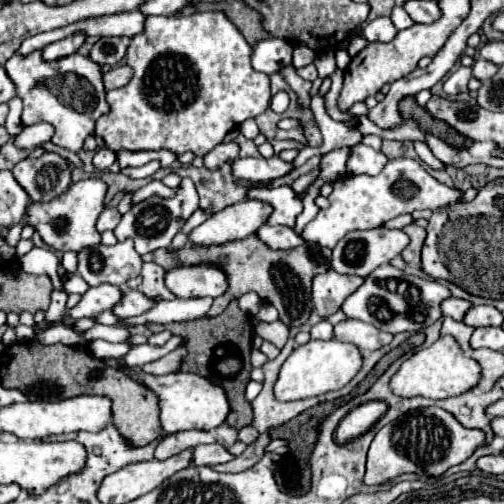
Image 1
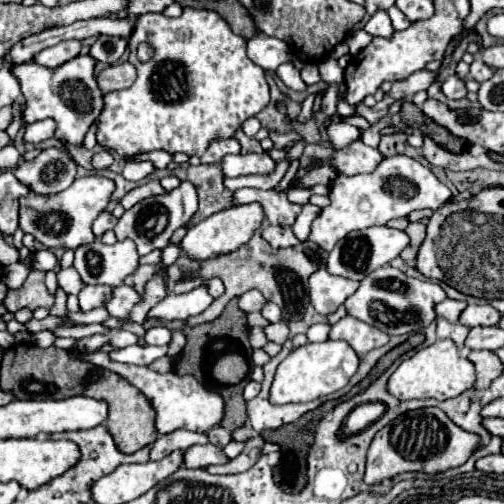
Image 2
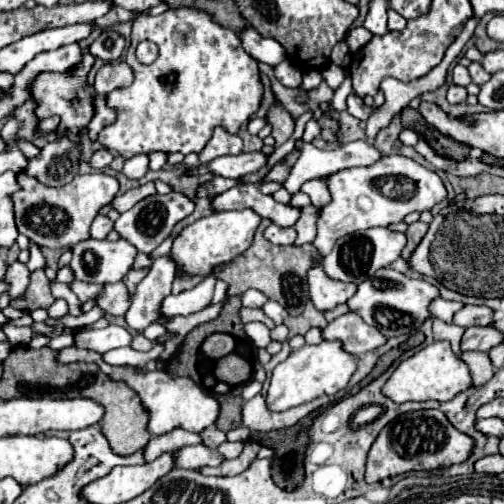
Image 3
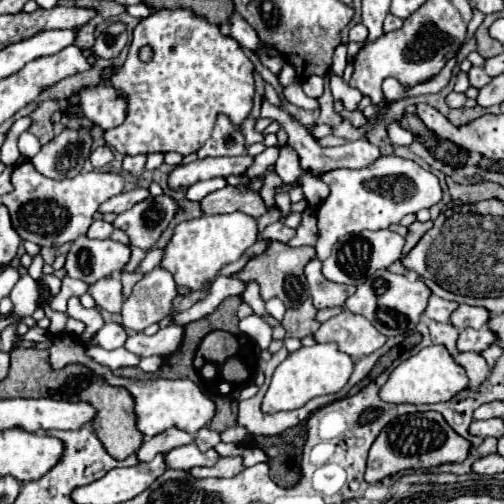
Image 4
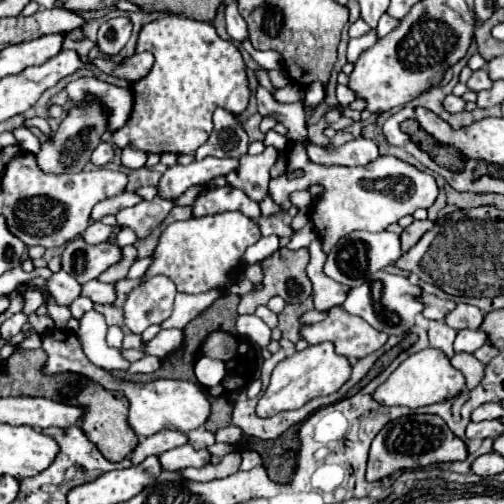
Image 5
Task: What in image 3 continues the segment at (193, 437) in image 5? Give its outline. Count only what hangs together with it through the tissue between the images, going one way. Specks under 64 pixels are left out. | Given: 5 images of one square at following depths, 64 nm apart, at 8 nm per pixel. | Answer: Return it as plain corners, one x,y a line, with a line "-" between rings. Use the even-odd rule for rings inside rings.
214,424
208,426
204,432
200,432
200,436
204,438
204,444
210,446
210,448
218,448
222,442
226,442
226,432
216,428

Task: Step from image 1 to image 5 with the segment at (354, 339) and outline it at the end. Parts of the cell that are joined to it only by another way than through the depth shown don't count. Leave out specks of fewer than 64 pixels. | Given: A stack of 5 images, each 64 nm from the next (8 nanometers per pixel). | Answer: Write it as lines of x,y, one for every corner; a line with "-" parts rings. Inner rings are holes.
332,308
326,320
304,326
302,336
308,340
308,344
320,344
328,340
336,346
338,354
354,360
376,352
388,340
384,332
378,332
360,316
344,312
344,308

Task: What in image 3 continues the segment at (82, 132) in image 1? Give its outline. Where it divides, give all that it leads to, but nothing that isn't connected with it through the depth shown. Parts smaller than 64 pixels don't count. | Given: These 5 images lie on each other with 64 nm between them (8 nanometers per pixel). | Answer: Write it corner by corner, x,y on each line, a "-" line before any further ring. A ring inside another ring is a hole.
84,54
82,62
76,64
76,68
72,68
72,72
40,72
40,76
36,76
36,80
32,80
32,84
28,86
30,90
30,98
34,100
36,108
34,114
38,120
48,118
48,116
58,116
60,124
58,124
58,132
64,136
80,136
88,122
94,116
94,86
88,82
88,72
94,64
94,56
92,54

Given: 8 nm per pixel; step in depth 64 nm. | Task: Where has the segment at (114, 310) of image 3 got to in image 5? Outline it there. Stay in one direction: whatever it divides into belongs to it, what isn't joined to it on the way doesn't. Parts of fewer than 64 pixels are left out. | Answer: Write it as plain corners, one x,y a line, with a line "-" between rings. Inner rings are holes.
90,280
88,284
84,284
82,294
88,296
92,302
104,304
104,306
114,306
116,302
116,286
100,280

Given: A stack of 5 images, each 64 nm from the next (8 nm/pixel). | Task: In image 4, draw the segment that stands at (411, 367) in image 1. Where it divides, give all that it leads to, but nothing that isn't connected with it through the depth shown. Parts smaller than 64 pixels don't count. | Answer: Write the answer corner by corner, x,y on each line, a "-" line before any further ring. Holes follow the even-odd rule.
432,344
394,368
388,382
380,388
380,398
390,404
448,402
452,396
456,396
464,388
468,388
468,376
464,368
460,368
460,364
452,360
450,352
442,344

